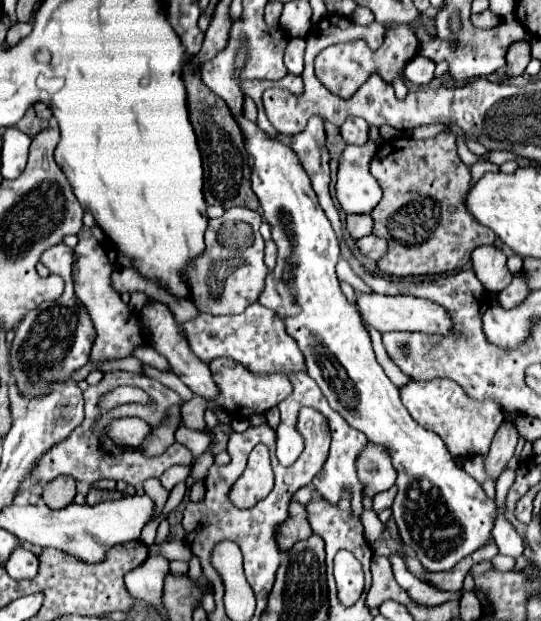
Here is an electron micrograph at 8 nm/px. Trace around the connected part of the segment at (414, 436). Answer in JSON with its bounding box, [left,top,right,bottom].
[236,115,496,571]

